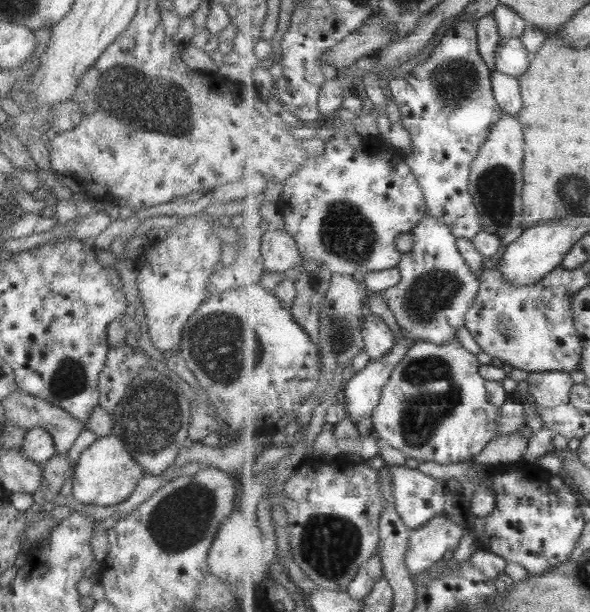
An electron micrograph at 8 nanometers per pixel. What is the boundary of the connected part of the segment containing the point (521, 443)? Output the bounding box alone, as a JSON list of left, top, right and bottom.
[470,434,529,466]

